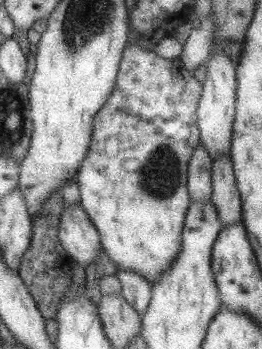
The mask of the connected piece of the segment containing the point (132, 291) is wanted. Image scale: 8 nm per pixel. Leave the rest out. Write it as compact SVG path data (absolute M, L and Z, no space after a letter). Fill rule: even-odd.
M119 270L116 276L122 284L120 294L134 310L143 316L152 299L152 283L130 270Z

